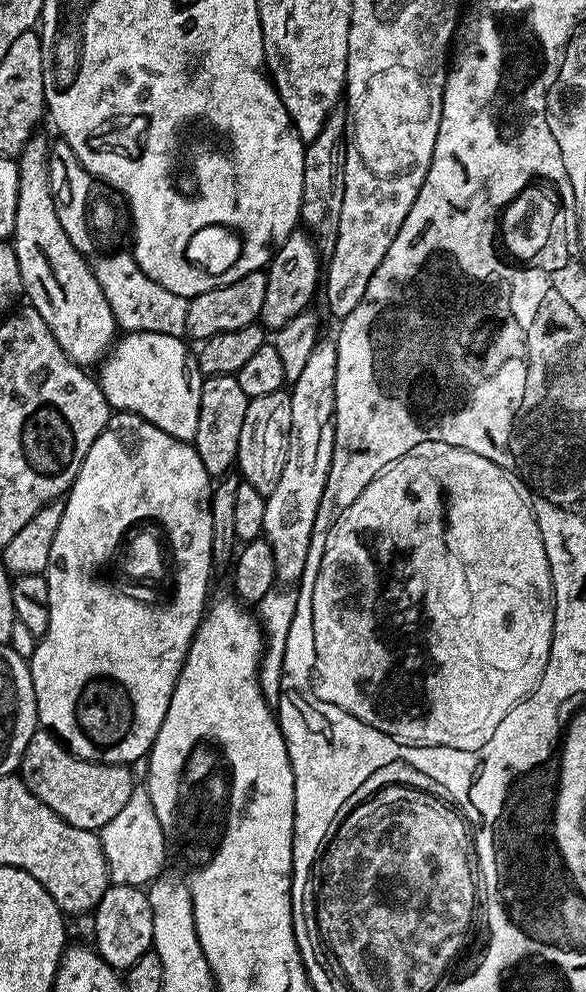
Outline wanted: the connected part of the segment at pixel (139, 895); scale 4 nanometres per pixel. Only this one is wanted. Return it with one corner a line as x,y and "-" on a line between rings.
109,883
90,919
92,932
96,935
94,947
111,968
126,970
134,966
142,954
152,951
154,910
150,910
150,898
143,887

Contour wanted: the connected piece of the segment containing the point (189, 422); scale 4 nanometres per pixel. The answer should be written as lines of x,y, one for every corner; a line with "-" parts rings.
124,332
99,365
98,383
113,409
138,414
158,426
158,430
191,442
194,434
198,434
198,406
202,402
204,377
200,375
195,355
189,352
188,356
184,342
170,334

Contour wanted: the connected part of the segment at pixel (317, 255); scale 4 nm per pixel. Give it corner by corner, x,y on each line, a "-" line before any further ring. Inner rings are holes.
297,230
291,232
286,242
282,242
280,249
272,255
266,271
266,295
262,301
259,323
265,329
275,330
286,326
290,318
298,318
298,314
309,311
311,304
308,303
315,296
317,299
322,284
322,253
307,231

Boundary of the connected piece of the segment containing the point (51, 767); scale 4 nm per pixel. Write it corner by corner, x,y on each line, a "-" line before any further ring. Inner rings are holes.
38,730
30,738
26,754
22,754
18,775
39,800
70,826
101,830
129,801
134,785
132,771
126,764
95,764
93,760
78,758
51,732

